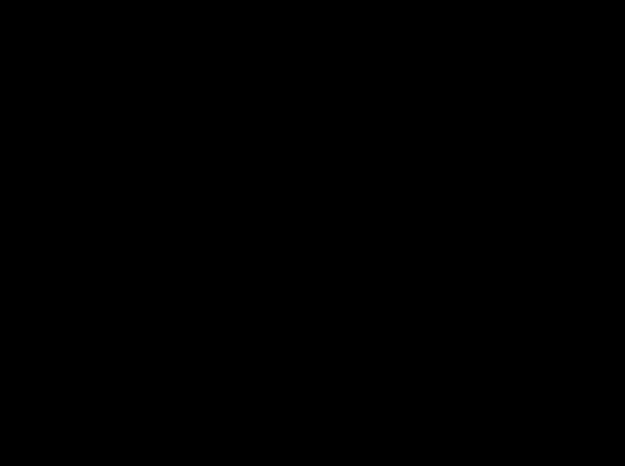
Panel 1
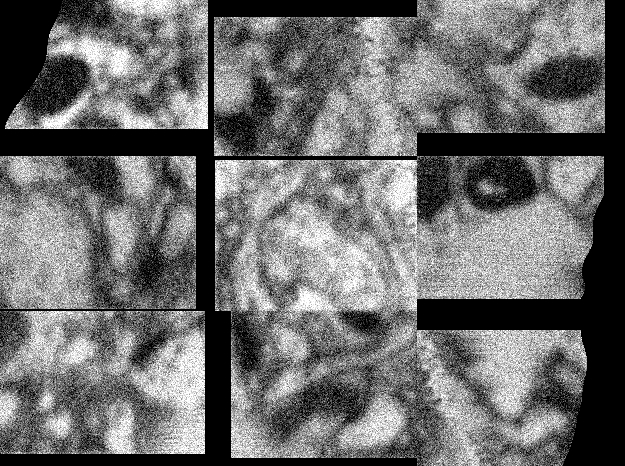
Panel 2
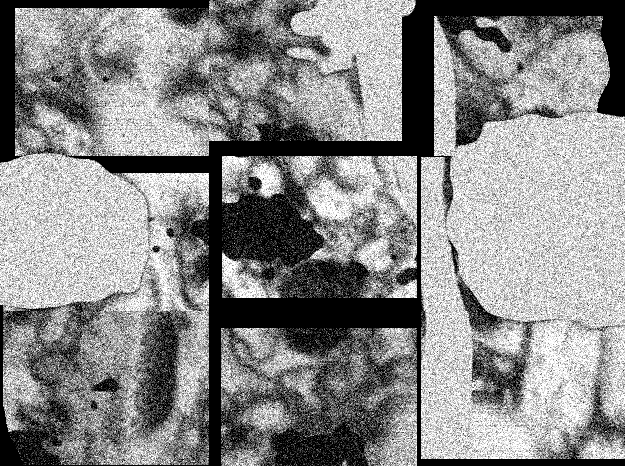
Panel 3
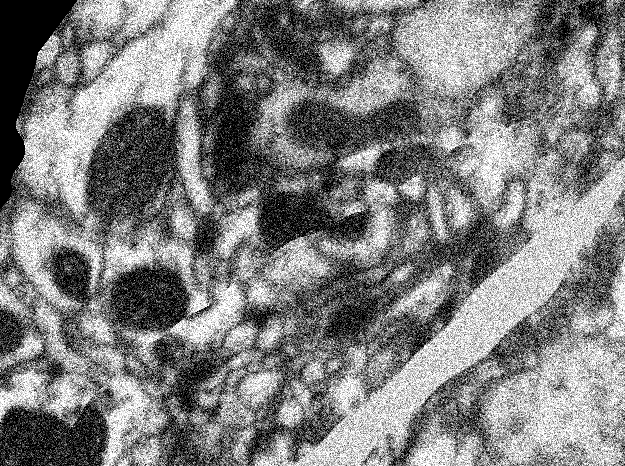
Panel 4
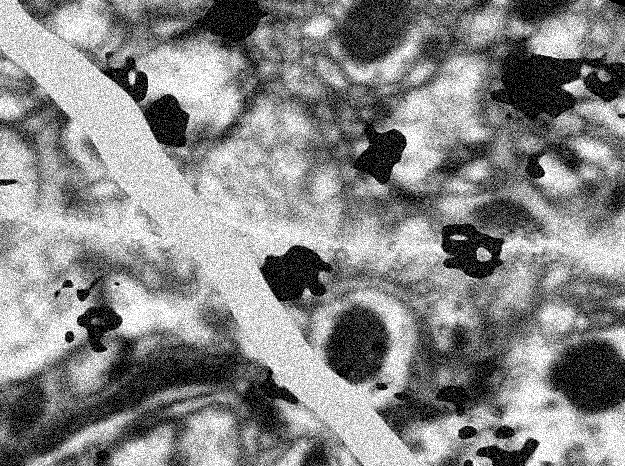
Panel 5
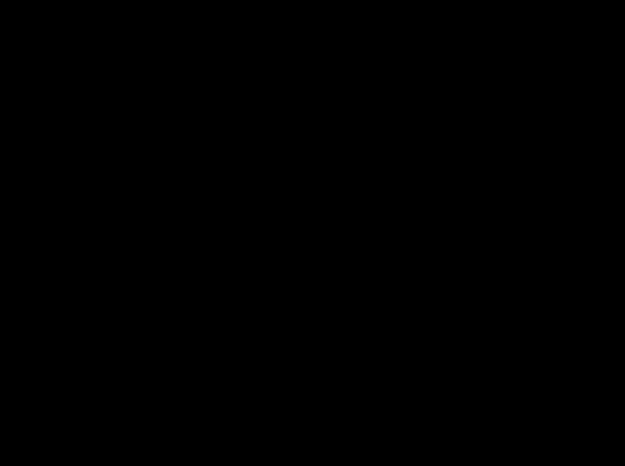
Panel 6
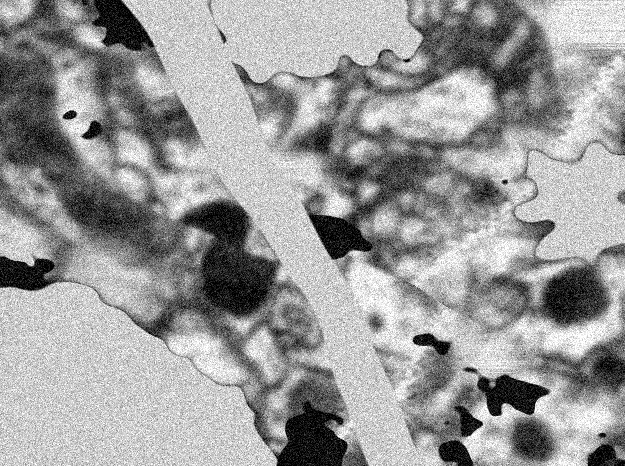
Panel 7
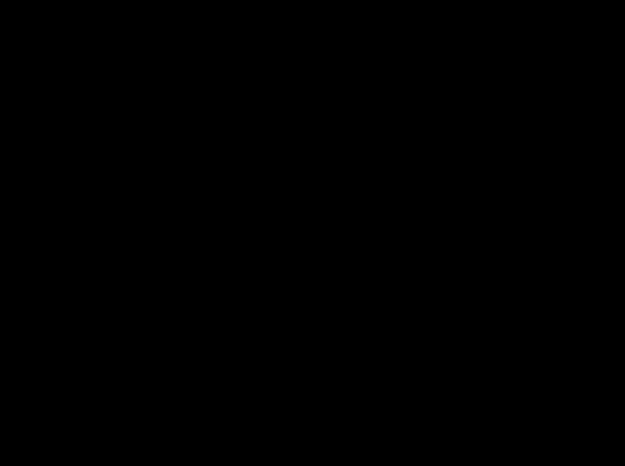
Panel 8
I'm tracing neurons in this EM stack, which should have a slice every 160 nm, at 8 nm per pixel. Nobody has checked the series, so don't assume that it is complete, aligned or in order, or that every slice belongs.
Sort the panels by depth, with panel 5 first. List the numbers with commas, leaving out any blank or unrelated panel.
5, 2, 4, 7, 3

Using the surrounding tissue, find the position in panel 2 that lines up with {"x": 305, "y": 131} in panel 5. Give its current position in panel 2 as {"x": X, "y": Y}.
{"x": 231, "y": 241}

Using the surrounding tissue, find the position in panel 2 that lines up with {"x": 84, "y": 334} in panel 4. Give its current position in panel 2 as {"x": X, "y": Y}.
{"x": 456, "y": 111}

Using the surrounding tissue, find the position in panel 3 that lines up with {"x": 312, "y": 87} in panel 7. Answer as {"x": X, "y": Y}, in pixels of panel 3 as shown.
{"x": 158, "y": 304}

